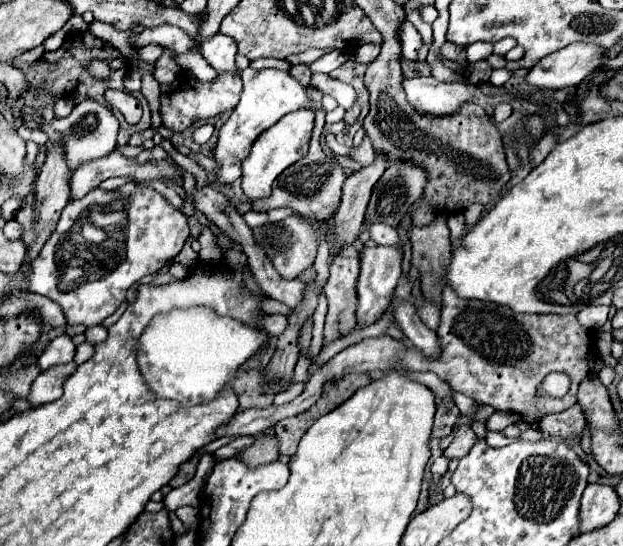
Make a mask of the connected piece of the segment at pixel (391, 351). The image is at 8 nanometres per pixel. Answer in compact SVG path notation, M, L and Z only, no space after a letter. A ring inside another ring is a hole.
M443 288L443 308L441 324L437 328L441 354L437 358L425 358L415 346L397 342L391 336L367 338L341 350L325 366L321 366L309 382L301 396L285 406L267 406L263 410L249 408L237 412L227 424L215 430L215 436L257 436L275 422L305 412L321 396L321 386L329 378L341 378L349 372L387 372L391 368L415 370L415 372L435 372L439 378L449 382L457 392L471 396L475 402L489 404L495 410L509 410L519 416L531 416L539 420L545 414L555 414L571 408L577 402L577 386L583 376L589 374L587 354L593 348L591 332L583 328L573 314L515 314L507 306L491 302L461 300L451 288ZM549 372L565 372L571 380L569 392L563 398L537 396L537 388Z

